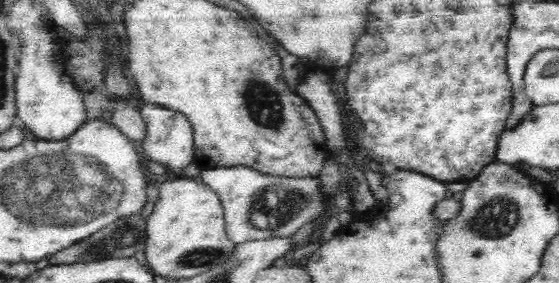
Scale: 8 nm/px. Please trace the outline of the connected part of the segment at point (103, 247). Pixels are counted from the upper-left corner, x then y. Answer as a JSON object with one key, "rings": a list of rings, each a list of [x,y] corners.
{"rings":[[[134,214],[134,216],[124,216],[118,218],[118,220],[108,224],[106,228],[98,230],[96,234],[76,242],[76,244],[56,252],[56,254],[50,257],[50,264],[70,264],[77,262],[92,262],[100,259],[100,254],[104,256],[104,259],[114,257],[131,257],[135,256],[136,252],[144,251],[144,244],[146,244],[146,219],[140,214]]]}

